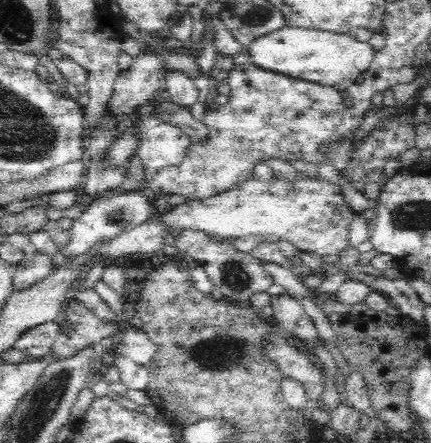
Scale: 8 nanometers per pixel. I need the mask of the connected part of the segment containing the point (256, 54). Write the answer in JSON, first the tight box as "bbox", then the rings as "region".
{"bbox":[247,25,378,90],"region":[[[291,25],[259,37],[251,44],[247,48],[251,53],[251,62],[292,78],[301,78],[340,90],[353,85],[359,75],[364,76],[378,53],[370,42],[359,41],[352,33],[331,33]]]}

